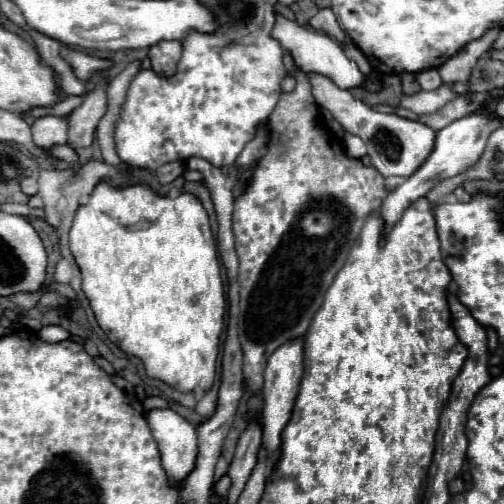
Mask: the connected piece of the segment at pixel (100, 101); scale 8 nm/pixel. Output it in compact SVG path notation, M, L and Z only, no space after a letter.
M100 82L96 90L84 94L84 102L68 116L68 144L72 148L86 148L94 140L96 126L106 114L106 84Z

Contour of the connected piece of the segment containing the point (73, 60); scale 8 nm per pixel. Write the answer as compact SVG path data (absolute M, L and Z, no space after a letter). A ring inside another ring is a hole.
M66 46L60 48L60 54L70 64L70 68L74 70L74 76L80 80L88 80L94 72L104 72L104 70L112 68L112 60L96 58L96 56L90 56L86 52L66 48Z

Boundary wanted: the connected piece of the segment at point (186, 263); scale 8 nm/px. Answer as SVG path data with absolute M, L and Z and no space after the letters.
M106 182L98 184L90 196L90 202L80 206L74 216L74 224L70 228L70 250L76 258L76 264L82 272L82 290L90 302L90 308L96 316L98 326L106 332L110 342L118 342L120 350L128 356L136 356L144 362L144 370L150 378L162 380L168 386L172 386L178 392L192 392L194 388L202 388L208 392L214 384L216 376L216 358L218 358L218 346L224 331L224 312L226 312L226 298L224 298L224 281L221 274L221 263L216 256L216 244L210 230L208 214L202 208L200 200L192 194L180 194L178 198L166 198L154 194L146 186L130 186L130 188L112 188Z

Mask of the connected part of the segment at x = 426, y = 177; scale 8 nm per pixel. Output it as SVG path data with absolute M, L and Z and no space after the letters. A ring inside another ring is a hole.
M470 114L466 118L460 118L460 120L454 120L452 124L448 124L446 128L438 130L436 132L436 144L434 144L434 150L430 152L430 156L424 160L424 164L412 174L406 178L404 184L400 184L394 192L390 192L384 200L384 204L380 206L380 216L384 218L386 222L386 230L392 228L402 212L414 202L418 200L420 196L426 196L438 182L446 180L446 178L452 178L452 176L458 176L470 168L474 168L480 160L480 156L484 154L484 142L488 140L488 136L494 132L494 128L498 128L498 122L492 120L492 118L486 118L486 116L480 116L480 114Z

